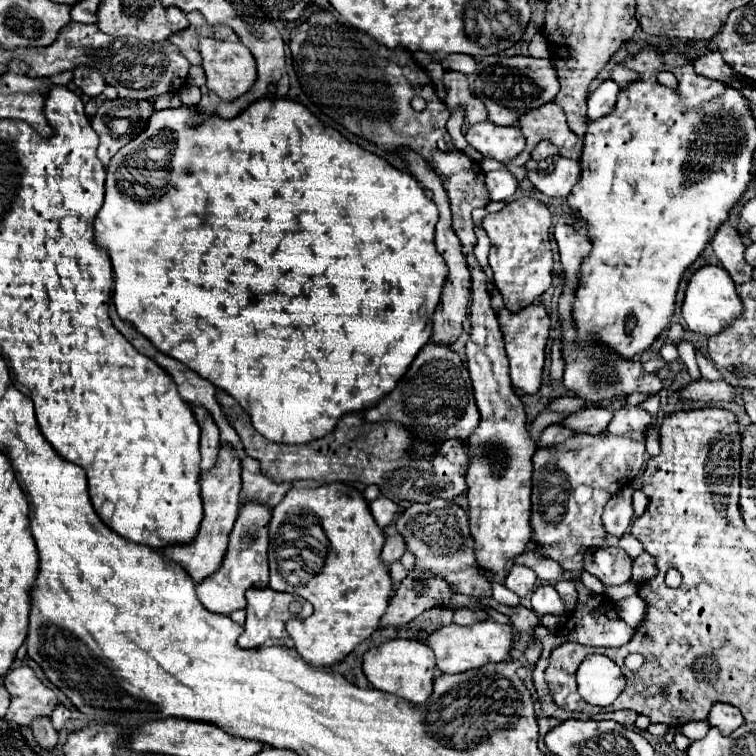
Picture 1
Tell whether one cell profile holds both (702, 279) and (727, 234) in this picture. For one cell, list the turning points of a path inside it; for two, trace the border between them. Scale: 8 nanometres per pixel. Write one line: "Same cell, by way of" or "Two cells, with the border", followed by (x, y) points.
Two cells, with the border (718, 263), (724, 269), (726, 269), (726, 271), (728, 271), (730, 277), (732, 278), (732, 281), (734, 281), (734, 283), (737, 285)

